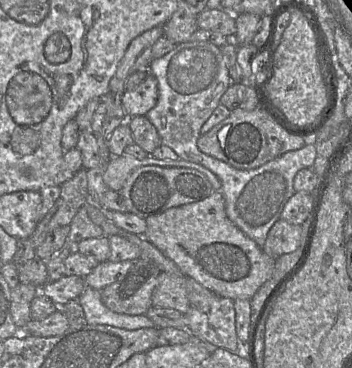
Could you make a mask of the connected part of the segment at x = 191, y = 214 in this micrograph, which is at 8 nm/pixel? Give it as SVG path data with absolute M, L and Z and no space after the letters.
M214 191L204 200L170 208L145 220L147 227L144 238L172 260L184 275L193 278L218 296L233 301L250 300L271 277L276 258L267 255L227 217L225 199L220 191Z

